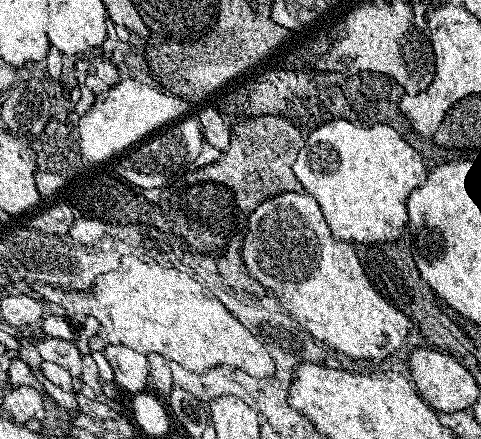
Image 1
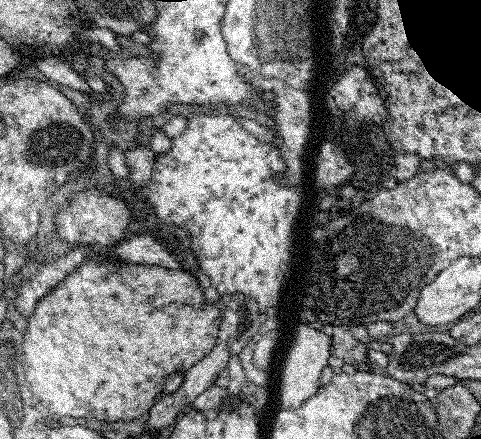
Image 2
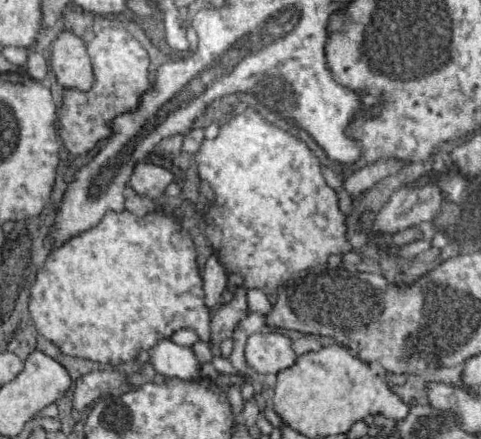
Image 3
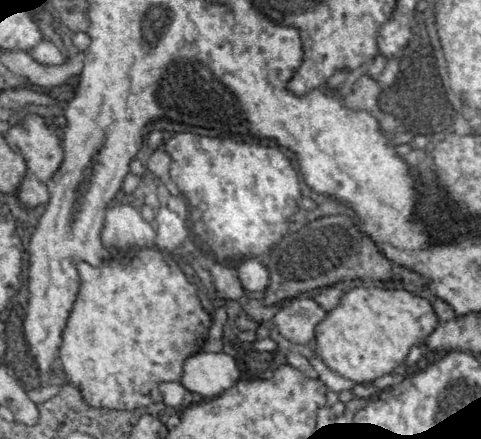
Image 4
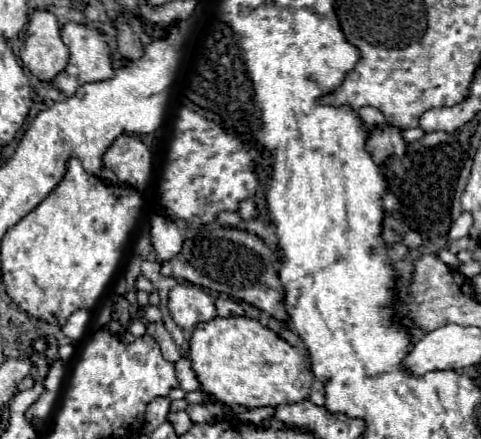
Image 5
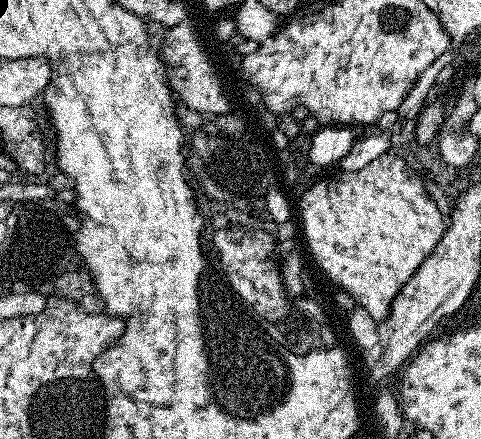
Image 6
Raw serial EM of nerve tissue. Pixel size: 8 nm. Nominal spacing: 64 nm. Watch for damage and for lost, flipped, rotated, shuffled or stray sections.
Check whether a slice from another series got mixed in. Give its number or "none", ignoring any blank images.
1

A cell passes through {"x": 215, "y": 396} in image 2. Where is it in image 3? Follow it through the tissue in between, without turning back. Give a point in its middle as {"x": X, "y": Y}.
{"x": 204, "y": 353}

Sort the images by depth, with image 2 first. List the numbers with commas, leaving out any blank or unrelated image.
2, 3, 4, 5, 6

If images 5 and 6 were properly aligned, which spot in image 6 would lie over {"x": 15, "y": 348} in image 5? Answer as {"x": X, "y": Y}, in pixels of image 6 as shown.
{"x": 433, "y": 120}

